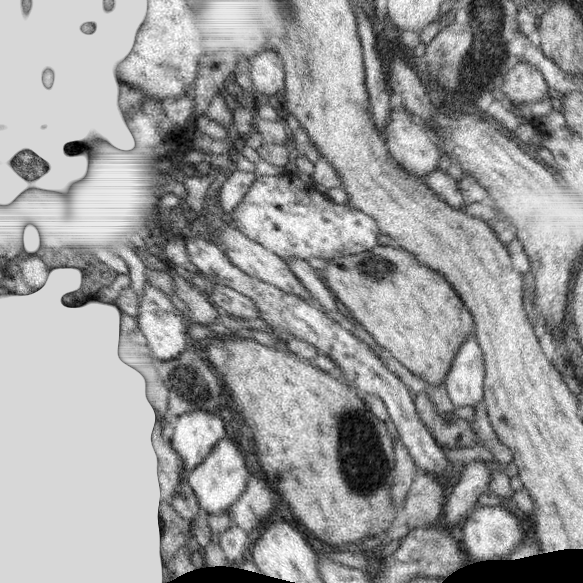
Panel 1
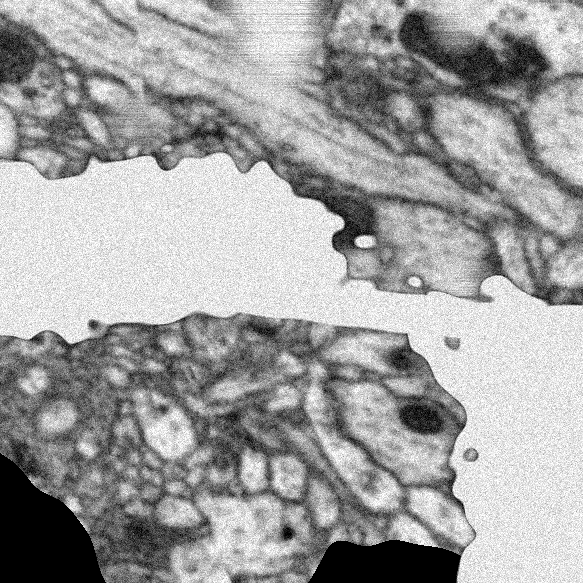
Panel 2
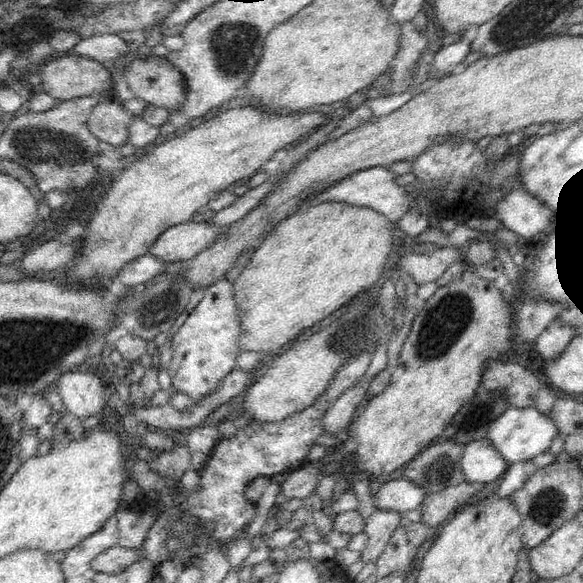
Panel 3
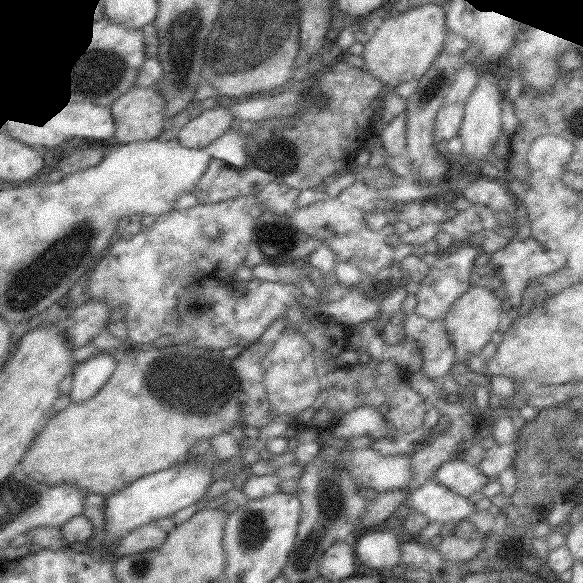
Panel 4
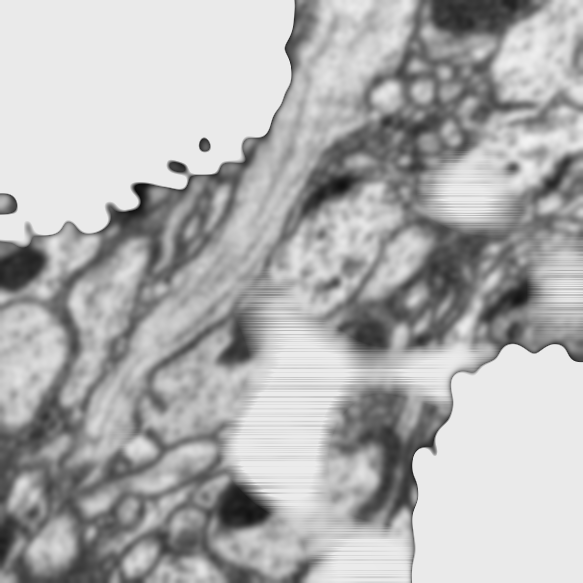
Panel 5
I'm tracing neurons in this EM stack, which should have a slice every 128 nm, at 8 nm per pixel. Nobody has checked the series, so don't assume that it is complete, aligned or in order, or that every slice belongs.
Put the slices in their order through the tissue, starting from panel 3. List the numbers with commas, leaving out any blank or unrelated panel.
3, 1, 5, 2, 4

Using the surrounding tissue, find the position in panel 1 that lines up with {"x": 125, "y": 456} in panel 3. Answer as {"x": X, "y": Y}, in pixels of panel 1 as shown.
{"x": 202, "y": 115}

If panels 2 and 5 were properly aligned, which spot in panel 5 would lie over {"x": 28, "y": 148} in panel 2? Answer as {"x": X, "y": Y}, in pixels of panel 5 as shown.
{"x": 500, "y": 87}

